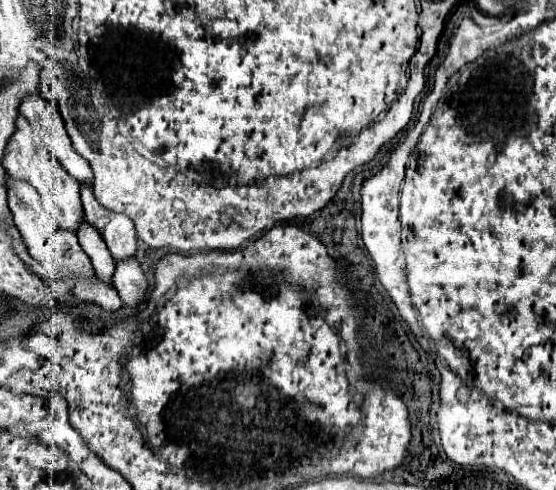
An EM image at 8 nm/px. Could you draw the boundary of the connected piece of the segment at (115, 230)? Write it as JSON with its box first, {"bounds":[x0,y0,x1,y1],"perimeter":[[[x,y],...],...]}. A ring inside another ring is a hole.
{"bounds":[80,184,136,260],"perimeter":[[[88,184],[80,188],[80,198],[84,204],[86,220],[102,234],[114,260],[124,260],[128,256],[134,256],[136,254],[134,224],[124,214],[114,214],[112,210],[106,210],[94,198],[94,188]]]}

